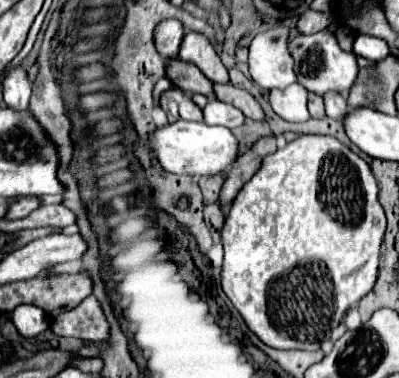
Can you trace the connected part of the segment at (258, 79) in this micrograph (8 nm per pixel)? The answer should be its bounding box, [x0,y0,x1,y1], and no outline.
[249,24,295,90]

